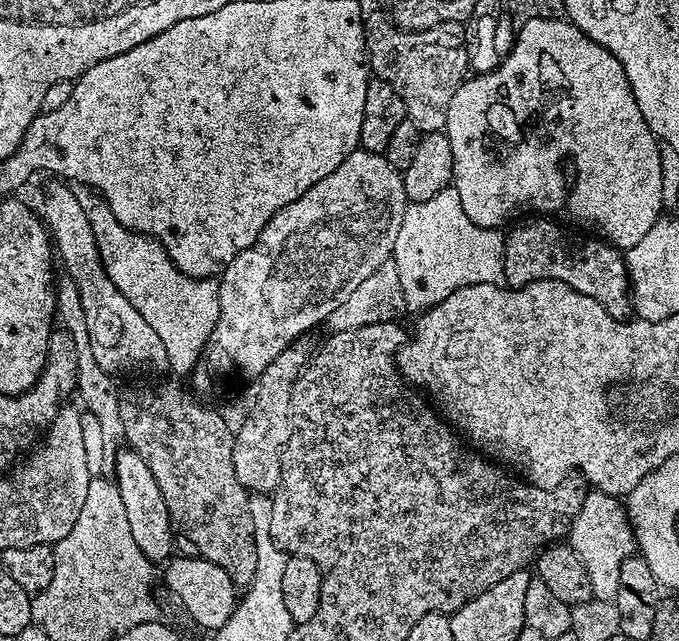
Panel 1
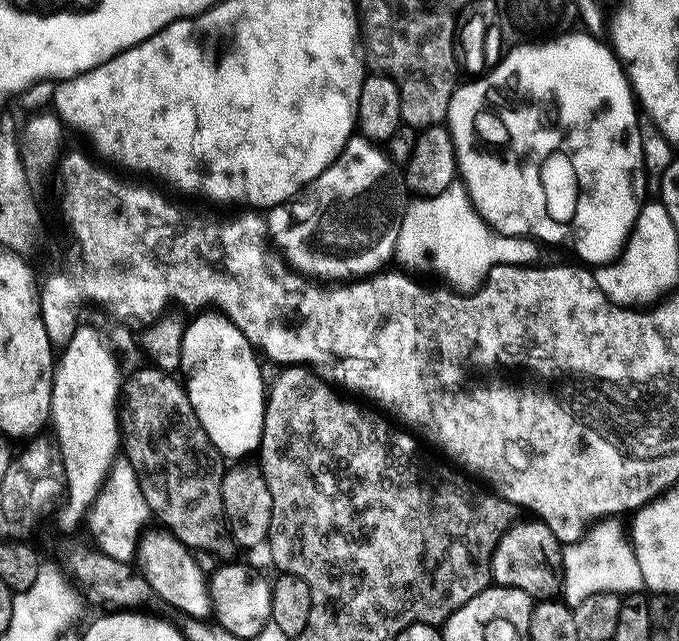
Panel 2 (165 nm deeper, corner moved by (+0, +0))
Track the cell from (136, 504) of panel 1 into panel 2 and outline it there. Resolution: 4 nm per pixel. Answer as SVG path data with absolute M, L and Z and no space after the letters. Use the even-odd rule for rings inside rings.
M167 530L143 535L135 552L135 567L144 575L151 595L156 595L164 604L169 604L184 618L207 621L212 616L212 593L210 580L195 560L193 549Z

